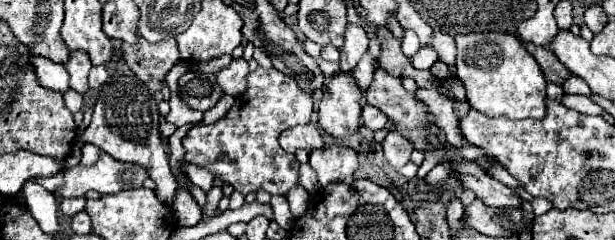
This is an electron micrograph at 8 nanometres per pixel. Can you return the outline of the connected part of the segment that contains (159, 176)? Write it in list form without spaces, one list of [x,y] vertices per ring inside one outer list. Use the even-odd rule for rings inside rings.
[[[119,76],[109,80],[101,88],[103,96],[93,106],[93,118],[89,128],[75,138],[77,146],[93,144],[99,150],[107,152],[115,160],[139,164],[147,170],[149,178],[157,184],[157,198],[171,206],[173,192],[177,190],[177,182],[169,172],[169,162],[163,146],[163,138],[159,134],[159,112],[157,102],[135,76]],[[115,102],[115,104],[113,104]]]

